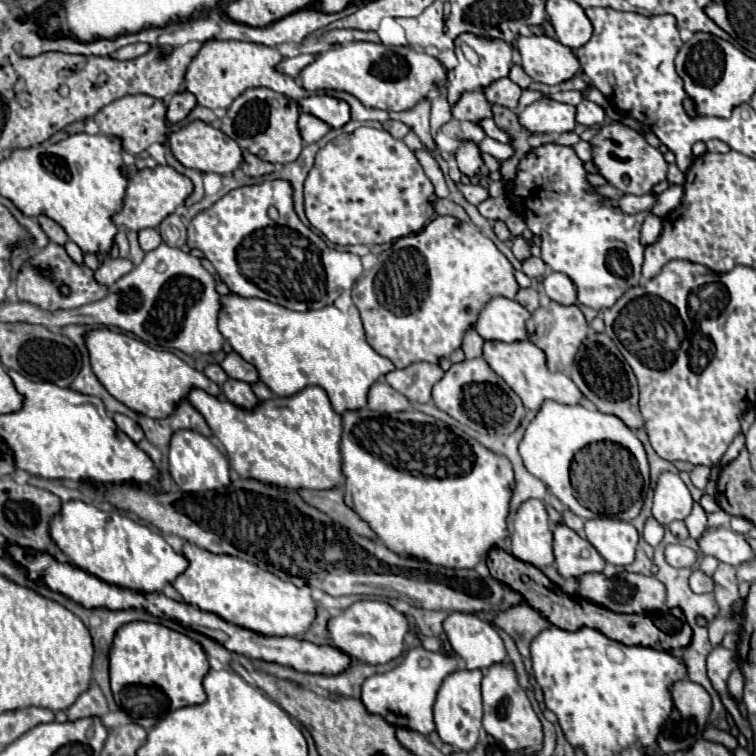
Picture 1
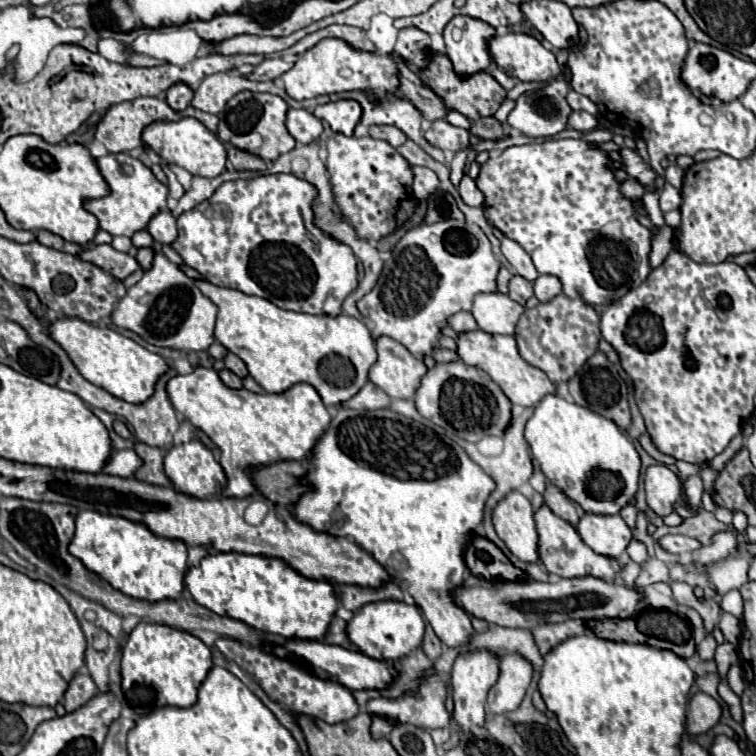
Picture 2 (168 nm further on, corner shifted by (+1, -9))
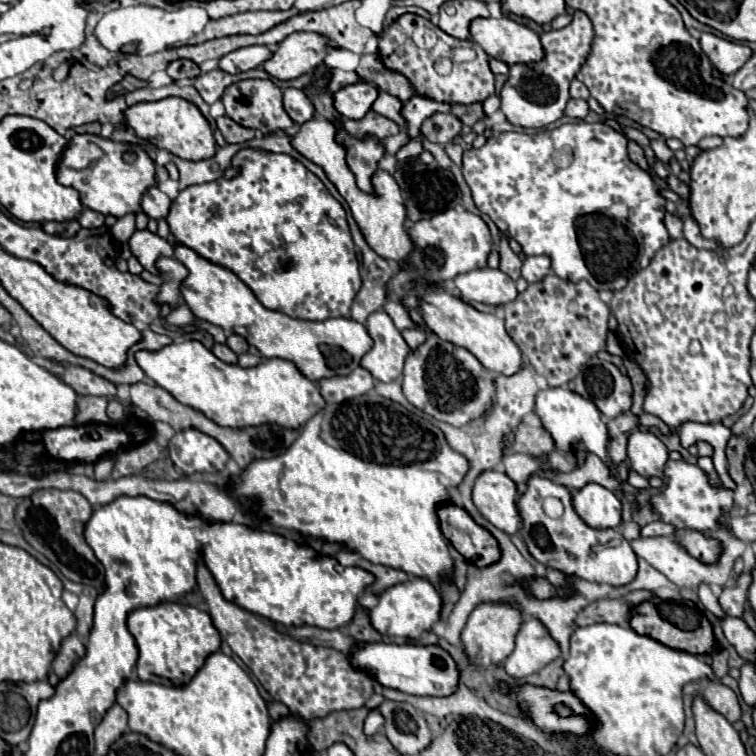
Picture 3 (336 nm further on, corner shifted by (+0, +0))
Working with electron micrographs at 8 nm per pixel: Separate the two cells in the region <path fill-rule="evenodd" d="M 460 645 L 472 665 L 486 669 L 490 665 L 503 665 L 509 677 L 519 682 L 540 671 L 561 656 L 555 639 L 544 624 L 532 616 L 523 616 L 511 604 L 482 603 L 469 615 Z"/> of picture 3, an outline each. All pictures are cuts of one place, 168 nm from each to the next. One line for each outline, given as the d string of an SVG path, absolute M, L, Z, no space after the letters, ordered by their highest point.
M482 603L469 615L464 627L460 645L468 655L472 665L486 669L490 665L503 665L515 647L515 637L523 622L523 615L519 608L511 604Z
M523 616L515 647L503 666L507 675L520 683L560 656L556 640L546 631L544 624L532 616Z

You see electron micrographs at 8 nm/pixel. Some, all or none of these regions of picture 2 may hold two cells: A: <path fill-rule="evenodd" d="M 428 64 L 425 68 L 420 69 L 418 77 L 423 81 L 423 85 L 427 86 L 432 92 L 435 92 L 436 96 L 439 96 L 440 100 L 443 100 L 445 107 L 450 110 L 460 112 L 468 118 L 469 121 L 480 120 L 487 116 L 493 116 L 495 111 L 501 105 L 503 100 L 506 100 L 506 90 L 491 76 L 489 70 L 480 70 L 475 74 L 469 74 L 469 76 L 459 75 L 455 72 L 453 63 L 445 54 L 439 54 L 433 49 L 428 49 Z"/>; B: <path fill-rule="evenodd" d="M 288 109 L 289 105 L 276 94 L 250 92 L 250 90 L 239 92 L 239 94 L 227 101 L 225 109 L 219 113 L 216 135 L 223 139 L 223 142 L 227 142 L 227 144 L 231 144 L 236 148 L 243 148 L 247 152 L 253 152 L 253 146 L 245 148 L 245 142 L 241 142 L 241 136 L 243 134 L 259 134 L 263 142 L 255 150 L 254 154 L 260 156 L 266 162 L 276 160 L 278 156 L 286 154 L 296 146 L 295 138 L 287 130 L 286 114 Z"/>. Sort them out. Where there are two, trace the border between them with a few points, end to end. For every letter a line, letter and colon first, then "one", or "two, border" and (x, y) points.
A: one
B: one

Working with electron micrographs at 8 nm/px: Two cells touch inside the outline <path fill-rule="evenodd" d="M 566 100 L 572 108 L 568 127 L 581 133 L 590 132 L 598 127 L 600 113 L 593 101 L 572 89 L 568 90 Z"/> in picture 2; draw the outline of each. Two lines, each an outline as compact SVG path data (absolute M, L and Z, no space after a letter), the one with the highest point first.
M570 89L568 90L566 100L567 103L569 103L569 106L571 106L572 111L585 111L589 112L589 114L592 114L593 116L598 118L600 117L596 104L587 98L587 96L579 94L578 92L575 92L575 90Z
M572 111L568 119L568 127L581 133L590 132L598 127L598 117L585 111Z

